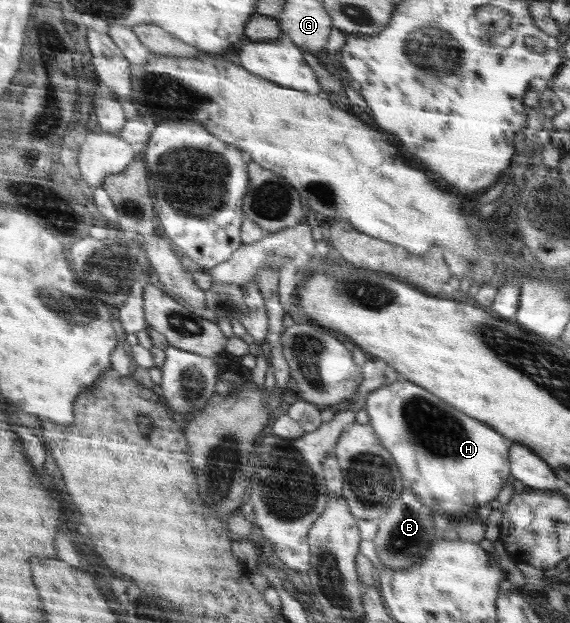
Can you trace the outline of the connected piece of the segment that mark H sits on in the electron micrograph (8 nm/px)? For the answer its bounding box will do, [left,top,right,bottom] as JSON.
[365,380,513,513]

